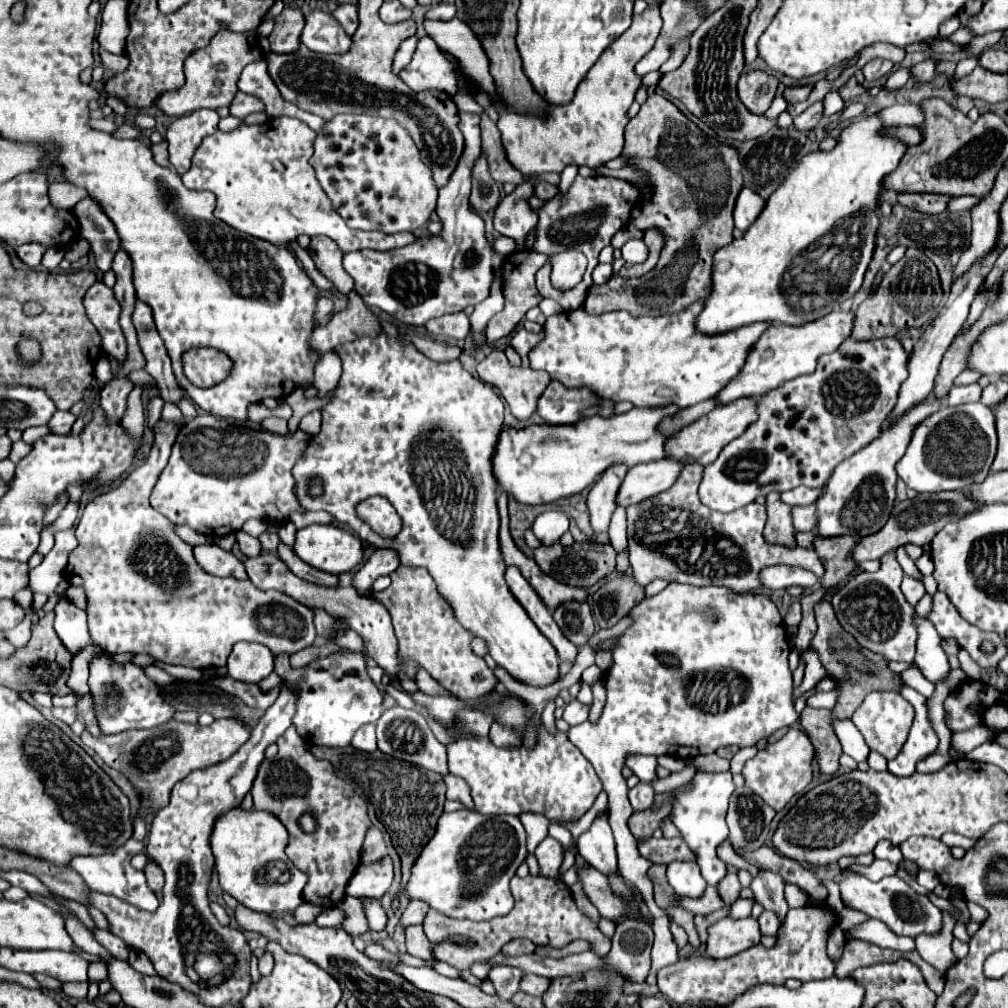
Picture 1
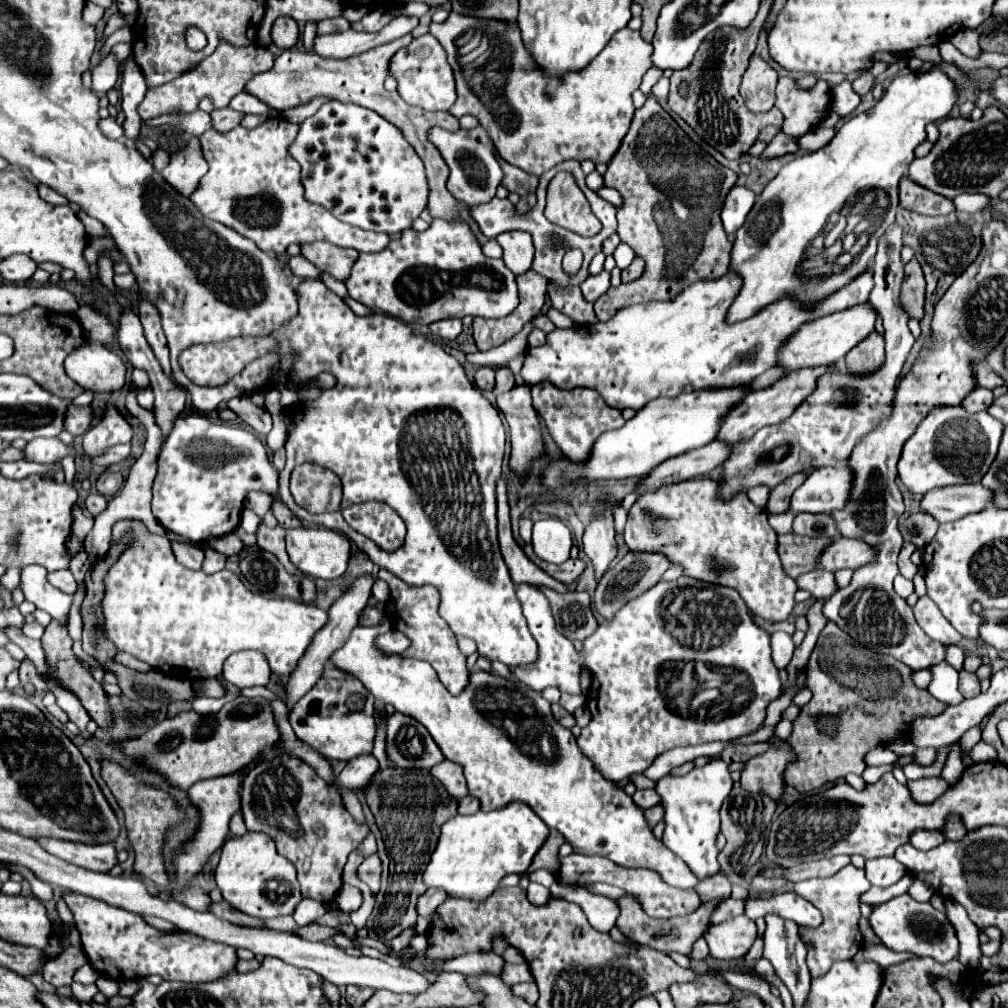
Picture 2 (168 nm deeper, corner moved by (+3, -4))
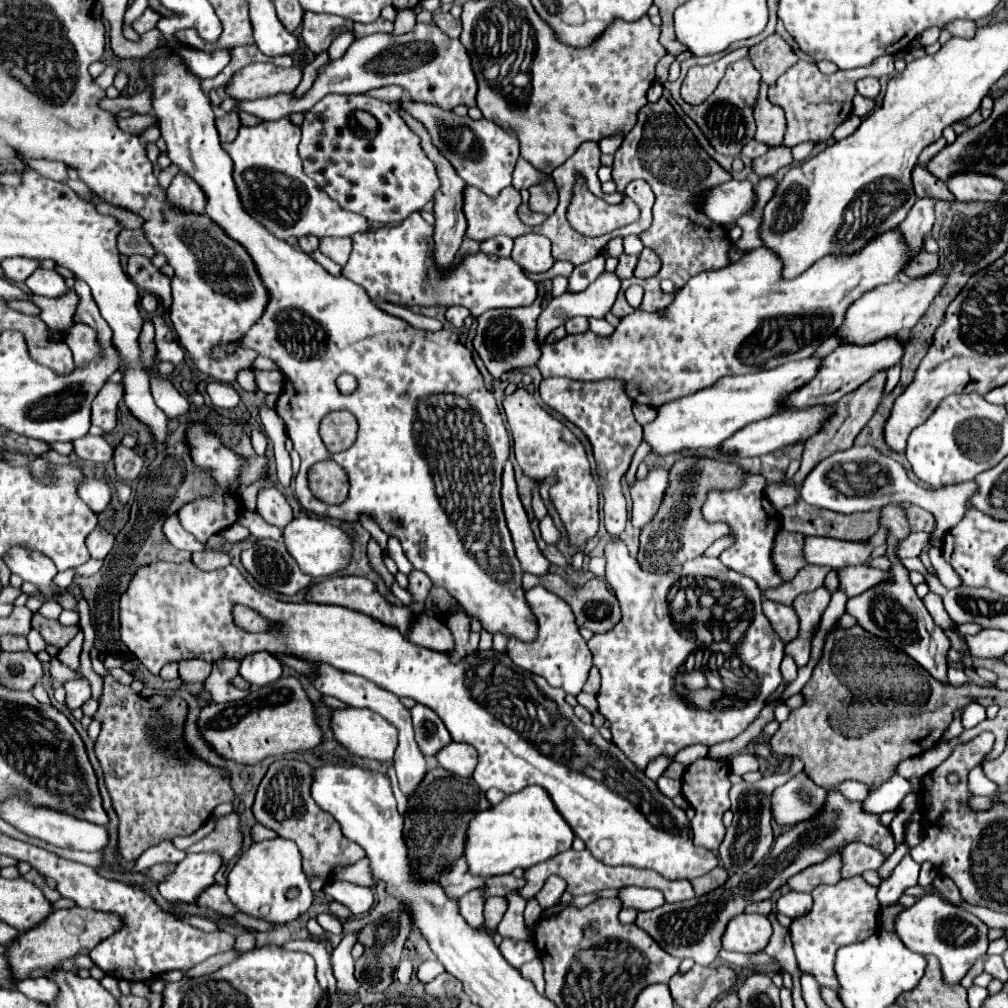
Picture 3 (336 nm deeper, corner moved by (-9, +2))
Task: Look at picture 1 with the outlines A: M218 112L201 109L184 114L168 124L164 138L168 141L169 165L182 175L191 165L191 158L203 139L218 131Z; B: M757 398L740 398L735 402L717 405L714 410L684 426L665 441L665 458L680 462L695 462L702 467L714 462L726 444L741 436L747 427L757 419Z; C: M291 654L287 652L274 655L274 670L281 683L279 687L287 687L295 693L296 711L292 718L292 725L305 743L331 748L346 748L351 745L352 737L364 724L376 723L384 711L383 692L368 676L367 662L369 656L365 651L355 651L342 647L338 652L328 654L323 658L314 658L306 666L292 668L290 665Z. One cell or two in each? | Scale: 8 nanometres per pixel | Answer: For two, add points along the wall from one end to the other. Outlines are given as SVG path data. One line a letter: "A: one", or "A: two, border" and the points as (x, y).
A: one
B: one
C: one

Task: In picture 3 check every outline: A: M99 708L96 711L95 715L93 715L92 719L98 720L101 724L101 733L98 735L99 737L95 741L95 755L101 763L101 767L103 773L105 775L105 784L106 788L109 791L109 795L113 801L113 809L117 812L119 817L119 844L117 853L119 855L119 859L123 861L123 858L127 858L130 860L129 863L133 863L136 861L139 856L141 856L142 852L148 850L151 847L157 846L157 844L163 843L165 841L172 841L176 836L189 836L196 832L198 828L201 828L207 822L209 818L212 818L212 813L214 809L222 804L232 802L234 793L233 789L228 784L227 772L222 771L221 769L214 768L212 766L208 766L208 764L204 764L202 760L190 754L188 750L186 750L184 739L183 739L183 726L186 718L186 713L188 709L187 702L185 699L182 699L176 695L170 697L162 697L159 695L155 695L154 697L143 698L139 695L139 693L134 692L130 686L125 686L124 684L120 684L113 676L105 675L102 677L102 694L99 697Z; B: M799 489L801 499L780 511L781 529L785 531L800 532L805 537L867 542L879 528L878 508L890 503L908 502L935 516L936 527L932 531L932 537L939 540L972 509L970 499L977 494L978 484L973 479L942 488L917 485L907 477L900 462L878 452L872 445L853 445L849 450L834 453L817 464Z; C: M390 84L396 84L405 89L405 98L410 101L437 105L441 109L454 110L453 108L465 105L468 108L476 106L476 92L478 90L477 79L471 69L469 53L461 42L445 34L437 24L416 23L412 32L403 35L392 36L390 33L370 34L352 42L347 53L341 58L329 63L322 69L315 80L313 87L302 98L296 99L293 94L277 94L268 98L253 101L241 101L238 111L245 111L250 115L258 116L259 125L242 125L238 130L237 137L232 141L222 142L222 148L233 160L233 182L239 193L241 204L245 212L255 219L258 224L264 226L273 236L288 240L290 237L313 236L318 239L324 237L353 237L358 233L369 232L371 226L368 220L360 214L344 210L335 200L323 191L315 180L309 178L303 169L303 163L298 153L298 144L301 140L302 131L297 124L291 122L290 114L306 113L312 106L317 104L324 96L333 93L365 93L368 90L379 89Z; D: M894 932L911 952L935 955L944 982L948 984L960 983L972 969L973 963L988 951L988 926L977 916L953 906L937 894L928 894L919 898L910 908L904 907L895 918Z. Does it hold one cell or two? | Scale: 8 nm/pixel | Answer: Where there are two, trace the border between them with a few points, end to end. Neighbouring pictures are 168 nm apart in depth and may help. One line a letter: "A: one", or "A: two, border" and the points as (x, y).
A: one
B: two, border (801, 499), (813, 506), (841, 513), (877, 509)
C: two, border (287, 117), (285, 115), (276, 119), (260, 121)
D: one

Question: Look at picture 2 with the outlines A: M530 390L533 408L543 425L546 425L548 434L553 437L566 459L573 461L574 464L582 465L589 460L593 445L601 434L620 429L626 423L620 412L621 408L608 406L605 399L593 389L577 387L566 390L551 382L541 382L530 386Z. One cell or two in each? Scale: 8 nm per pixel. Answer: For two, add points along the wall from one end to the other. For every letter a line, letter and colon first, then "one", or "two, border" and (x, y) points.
A: one

